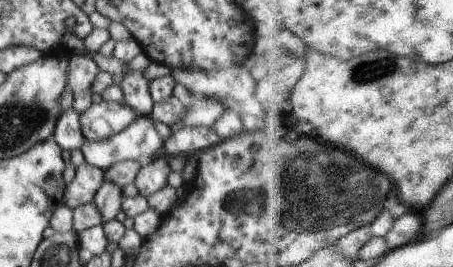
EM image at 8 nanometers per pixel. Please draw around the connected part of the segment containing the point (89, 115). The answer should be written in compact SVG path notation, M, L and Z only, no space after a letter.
M90 100L90 107L80 115L81 132L84 139L89 141L118 137L138 117L139 113L125 101L116 103Z

